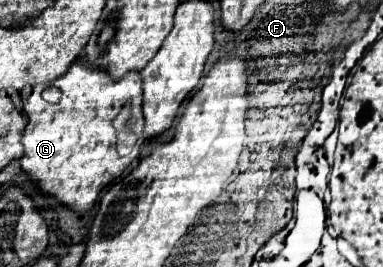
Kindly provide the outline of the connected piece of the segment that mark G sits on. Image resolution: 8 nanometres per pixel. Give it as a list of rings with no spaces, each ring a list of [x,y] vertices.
[[[78,58],[72,64],[72,70],[68,70],[60,80],[56,80],[49,87],[40,84],[32,90],[28,102],[24,104],[24,114],[28,116],[28,124],[22,132],[22,144],[24,144],[24,156],[20,158],[20,168],[28,176],[30,182],[38,184],[38,190],[44,196],[56,198],[60,204],[74,212],[88,212],[94,208],[98,194],[116,180],[138,156],[138,146],[128,156],[118,156],[116,152],[116,128],[114,118],[122,112],[122,108],[130,108],[130,120],[128,126],[140,136],[144,128],[144,114],[142,114],[142,96],[140,96],[140,76],[138,72],[130,72],[124,76],[124,80],[114,82],[106,72],[90,68]]]

